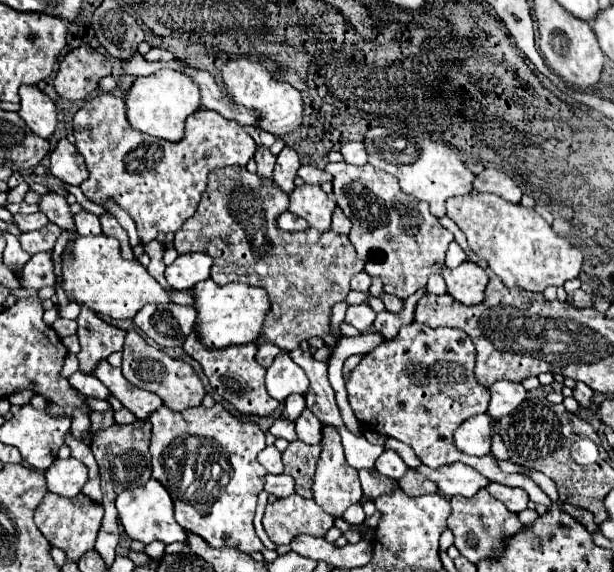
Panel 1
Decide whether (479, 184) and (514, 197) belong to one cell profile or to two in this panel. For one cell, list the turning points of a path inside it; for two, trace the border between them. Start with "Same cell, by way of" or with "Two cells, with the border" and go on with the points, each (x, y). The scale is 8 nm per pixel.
Same cell, by way of (497, 188)

